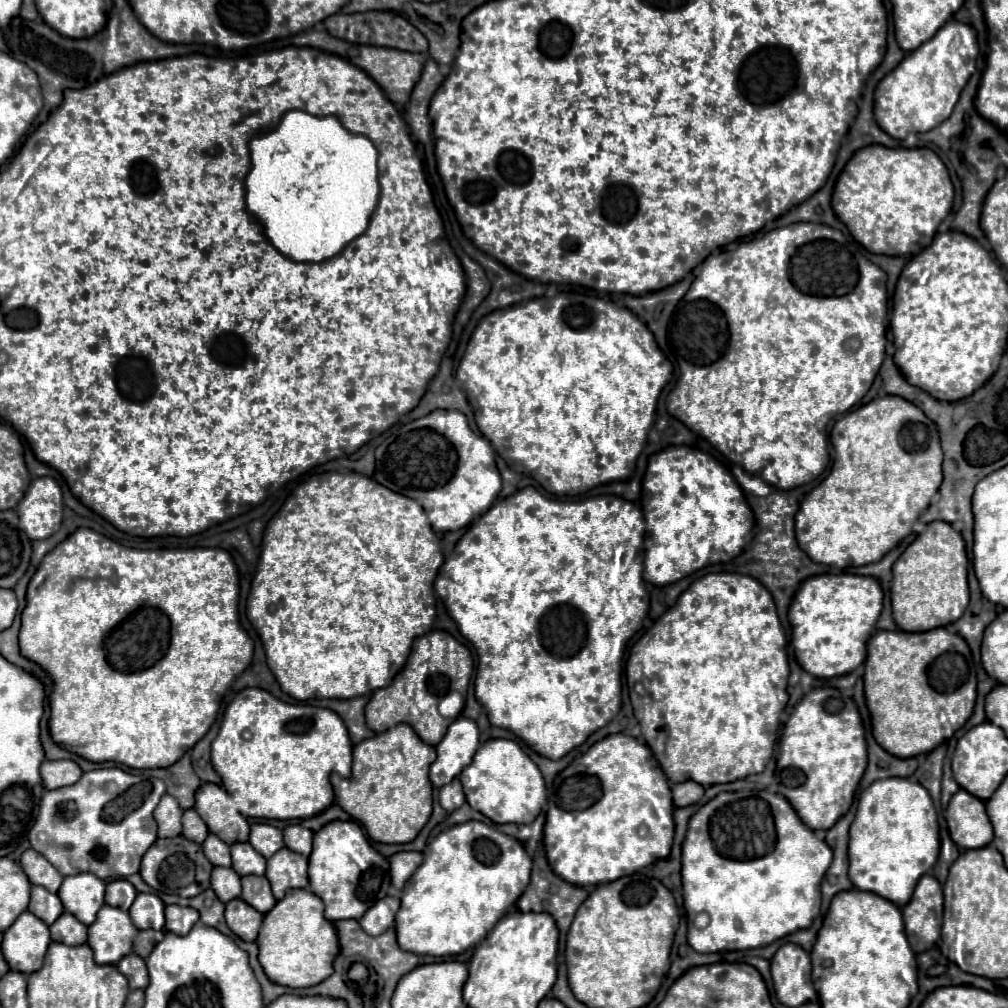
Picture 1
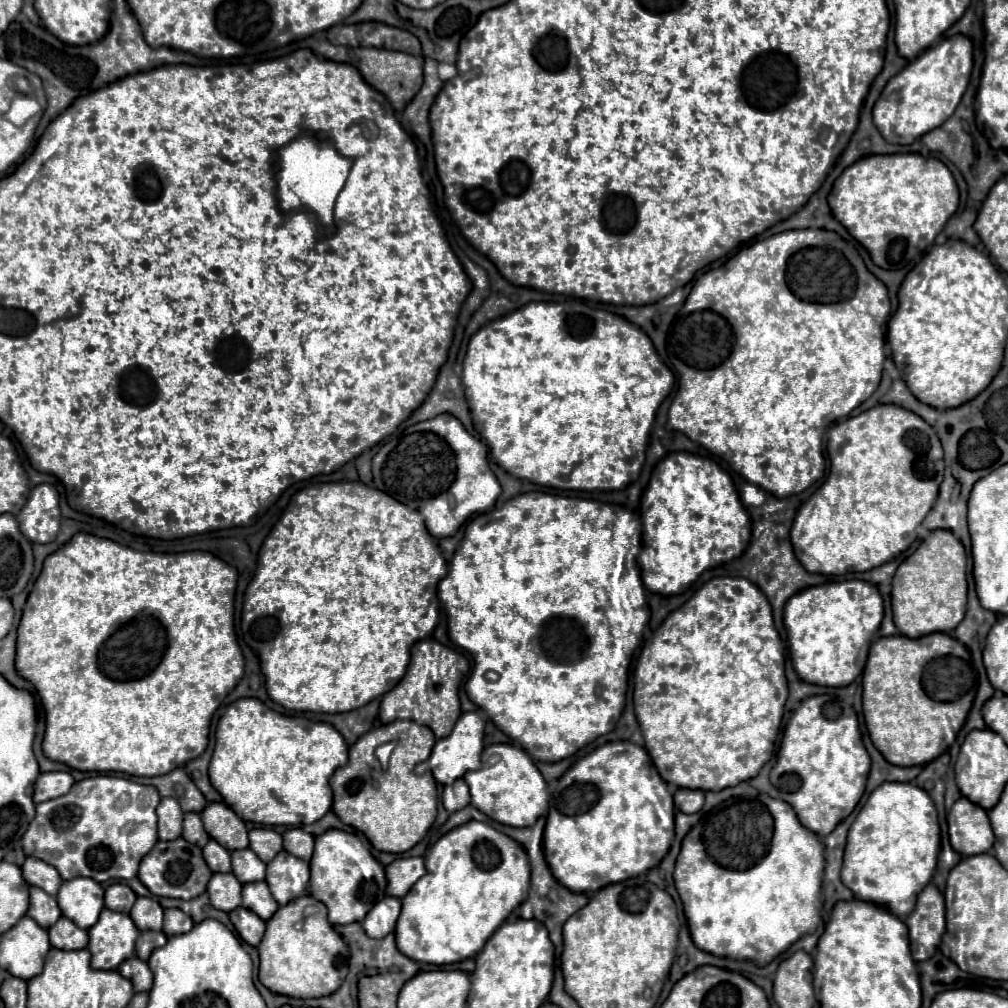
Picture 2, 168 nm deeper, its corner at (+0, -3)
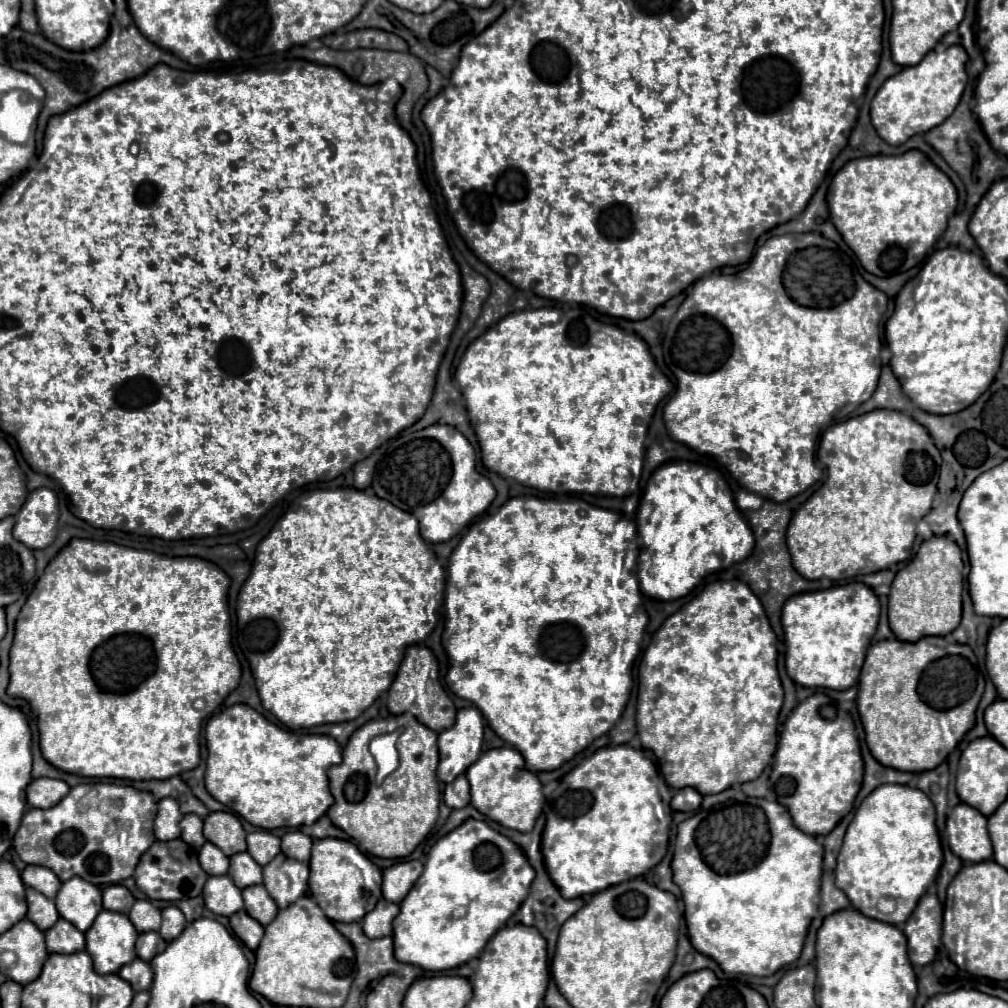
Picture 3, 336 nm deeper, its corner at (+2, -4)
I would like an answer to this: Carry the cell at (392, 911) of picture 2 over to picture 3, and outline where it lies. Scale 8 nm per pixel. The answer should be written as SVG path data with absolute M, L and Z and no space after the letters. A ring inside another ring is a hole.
M383 900L377 902L377 906L365 914L363 918L363 930L367 938L383 938L383 936L391 936L393 932L393 920L399 914L399 904Z

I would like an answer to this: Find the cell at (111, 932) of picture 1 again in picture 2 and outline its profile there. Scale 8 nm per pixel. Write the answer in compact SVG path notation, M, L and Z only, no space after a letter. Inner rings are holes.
M103 909L99 921L89 929L91 967L117 969L127 957L133 957L137 937L139 929L129 915Z

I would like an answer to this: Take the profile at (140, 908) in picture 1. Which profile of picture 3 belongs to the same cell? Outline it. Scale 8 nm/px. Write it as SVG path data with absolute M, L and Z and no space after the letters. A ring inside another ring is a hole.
M137 900L129 912L129 918L137 932L159 930L161 926L161 910L155 908L149 900Z

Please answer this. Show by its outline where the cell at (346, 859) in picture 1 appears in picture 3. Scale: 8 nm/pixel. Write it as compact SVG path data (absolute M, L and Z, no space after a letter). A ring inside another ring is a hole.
M313 840L309 866L309 892L325 916L333 922L361 922L381 898L381 870L349 840Z

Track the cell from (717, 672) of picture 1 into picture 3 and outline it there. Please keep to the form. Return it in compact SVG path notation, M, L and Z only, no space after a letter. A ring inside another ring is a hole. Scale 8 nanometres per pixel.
M721 580L709 584L699 596L687 602L679 612L669 616L661 628L655 632L651 644L643 652L639 664L639 696L637 696L637 730L641 744L647 752L655 756L655 762L671 788L695 788L699 794L717 794L727 790L733 784L743 784L755 780L761 770L771 762L777 748L777 718L783 706L783 686L777 672L777 648L775 648L775 632L765 616L765 610L759 598L751 592L751 588L741 580Z

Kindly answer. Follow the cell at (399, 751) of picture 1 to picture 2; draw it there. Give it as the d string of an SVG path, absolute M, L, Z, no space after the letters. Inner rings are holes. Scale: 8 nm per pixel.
M401 719L401 721L389 723L389 725L379 725L371 731L367 731L365 735L361 735L349 747L349 763L345 767L339 767L331 777L333 813L345 825L351 825L359 833L363 833L375 849L387 851L387 853L405 853L405 851L409 851L413 845L417 845L425 837L425 833L429 831L429 827L433 825L433 821L437 817L437 783L433 779L433 773L431 771L425 771L421 775L415 773L415 765L429 759L433 745L435 745L435 735L431 733L431 729L419 725L411 719ZM387 741L397 741L397 747L391 755L389 769L383 771L373 751L375 751L377 745L387 743Z

